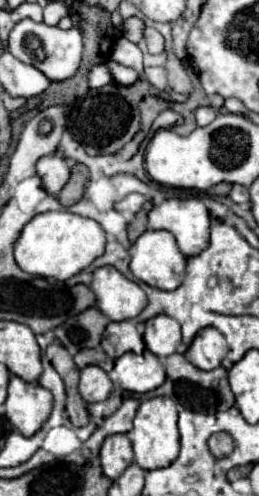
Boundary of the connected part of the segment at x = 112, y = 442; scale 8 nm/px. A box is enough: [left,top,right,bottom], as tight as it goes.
[101,435,133,479]

